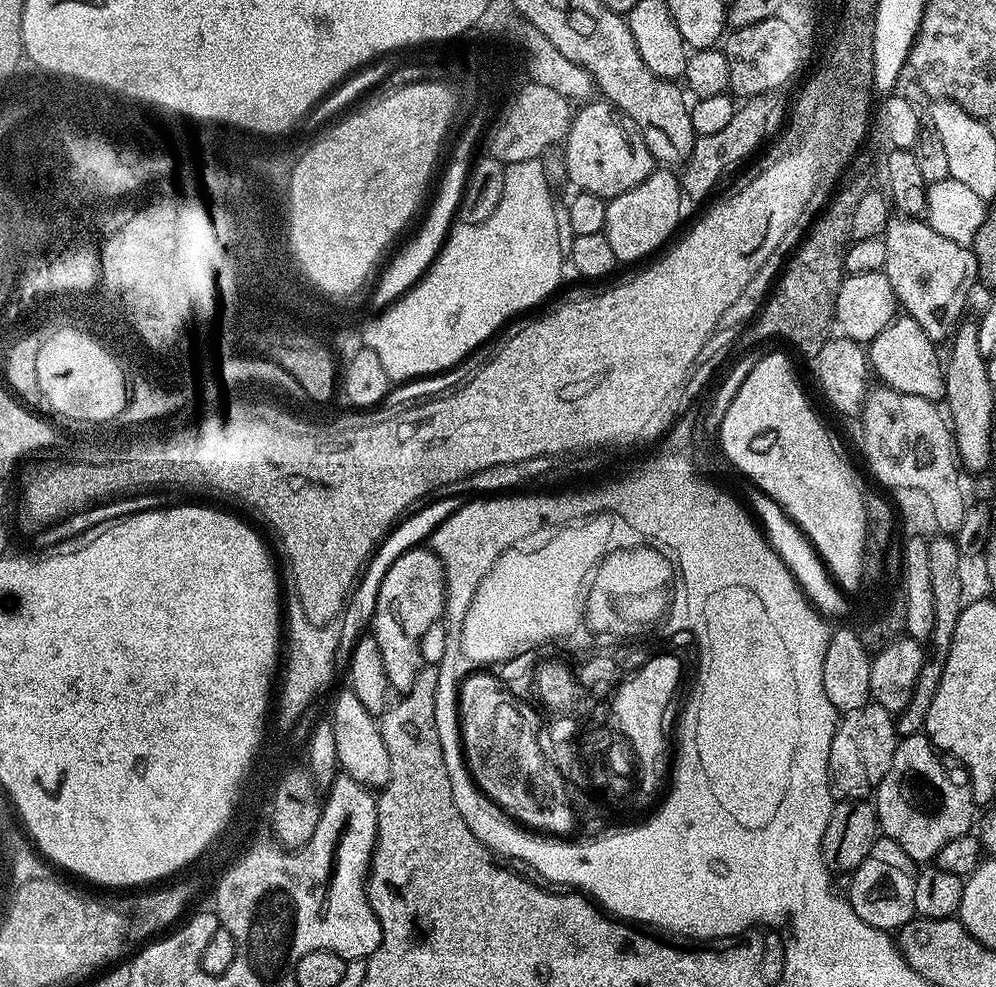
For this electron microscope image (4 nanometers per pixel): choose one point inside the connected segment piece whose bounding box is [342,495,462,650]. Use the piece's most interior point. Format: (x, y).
(411, 530)

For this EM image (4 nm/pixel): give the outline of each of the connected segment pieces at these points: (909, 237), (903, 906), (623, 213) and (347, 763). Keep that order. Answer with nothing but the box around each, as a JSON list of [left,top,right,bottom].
[[882,214,978,342],[846,835,917,930],[603,170,682,261],[330,690,390,790]]

